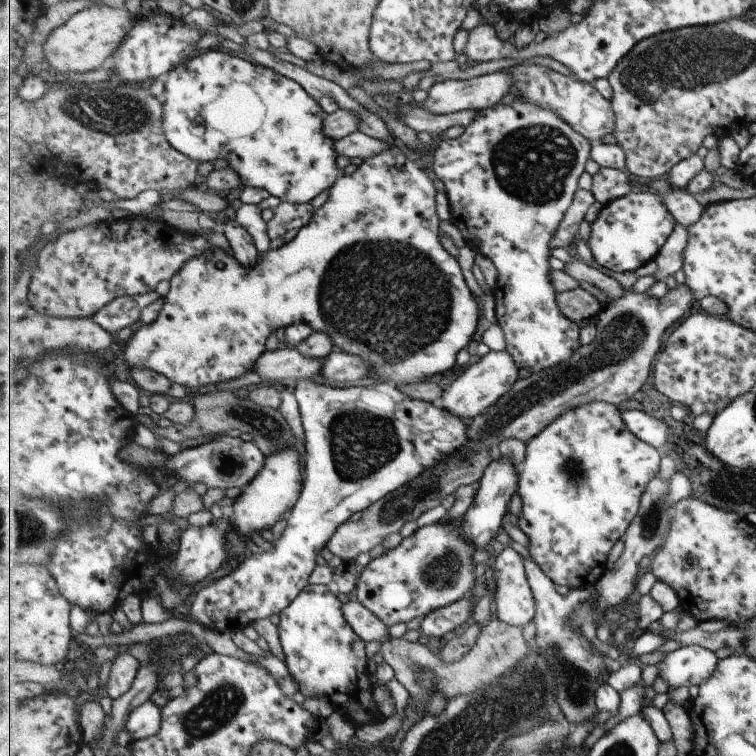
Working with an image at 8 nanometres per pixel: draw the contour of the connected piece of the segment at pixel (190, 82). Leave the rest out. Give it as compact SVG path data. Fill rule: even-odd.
M209 50L194 54L164 79L166 107L164 128L167 140L179 152L200 162L222 159L242 175L243 186L268 190L281 202L309 203L341 176L336 141L327 138L327 114L318 99L313 98L295 79L287 78L271 68L252 64L243 58Z

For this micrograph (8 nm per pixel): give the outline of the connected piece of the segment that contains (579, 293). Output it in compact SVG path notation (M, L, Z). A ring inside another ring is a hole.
M580 287L559 293L558 303L567 318L578 323L597 318L605 307L595 296Z

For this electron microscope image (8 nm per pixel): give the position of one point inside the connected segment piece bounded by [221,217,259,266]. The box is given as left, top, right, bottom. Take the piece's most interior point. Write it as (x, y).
(243, 245)

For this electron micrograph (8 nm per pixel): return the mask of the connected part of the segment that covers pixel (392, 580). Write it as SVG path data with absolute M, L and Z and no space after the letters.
M444 516L438 522L417 528L411 536L405 537L397 548L385 551L380 557L371 559L359 578L356 598L389 627L399 623L406 624L420 616L424 618L428 614L434 613L435 610L455 604L457 600L461 600L465 596L472 597L474 584L479 596L482 583L477 584L477 578L474 576L477 563L473 561L473 553L480 549L461 536L463 518L465 516L461 516L457 520L447 520L447 516Z

